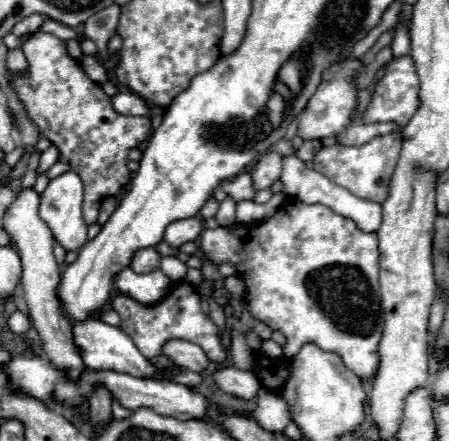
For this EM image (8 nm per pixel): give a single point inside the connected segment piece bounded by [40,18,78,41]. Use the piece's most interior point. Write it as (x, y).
(60, 30)

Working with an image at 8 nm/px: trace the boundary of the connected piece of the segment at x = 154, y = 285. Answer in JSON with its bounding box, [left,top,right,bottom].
[114,268,172,306]

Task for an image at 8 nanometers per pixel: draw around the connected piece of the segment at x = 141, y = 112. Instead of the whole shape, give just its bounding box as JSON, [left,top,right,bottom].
[112,92,148,116]

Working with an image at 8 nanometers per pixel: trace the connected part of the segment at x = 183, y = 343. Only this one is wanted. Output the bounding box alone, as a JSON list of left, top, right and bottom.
[162,340,208,372]

